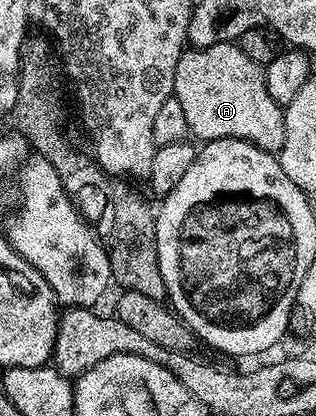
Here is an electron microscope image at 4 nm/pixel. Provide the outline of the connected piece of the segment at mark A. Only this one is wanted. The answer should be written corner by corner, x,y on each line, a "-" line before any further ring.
235,42
184,49
183,54
177,60
177,68
173,76
175,85
173,96
185,111
190,137
203,144
213,140
236,138
252,142
262,150
279,151
285,144
284,107
279,106
277,100
273,100
273,96
269,96
269,88
265,88
263,72
264,67
258,62
249,60
249,56
245,56
245,52

